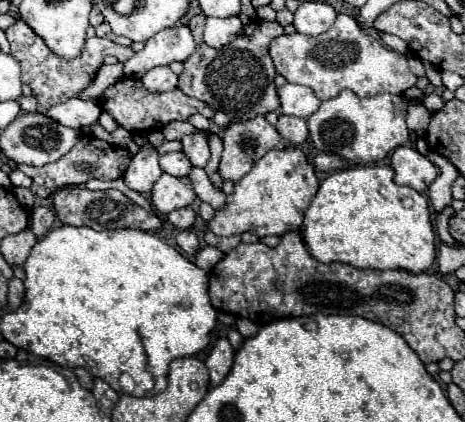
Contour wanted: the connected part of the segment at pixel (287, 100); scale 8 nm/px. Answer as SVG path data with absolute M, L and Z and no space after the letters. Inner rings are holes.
M284 84L278 90L278 96L280 96L282 112L290 114L290 116L308 118L320 106L320 100L316 98L314 90L308 86L300 86L300 84Z

